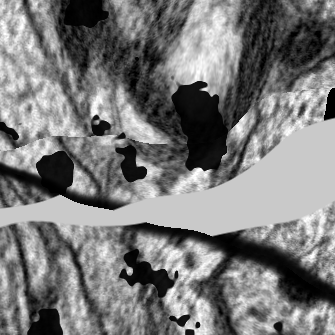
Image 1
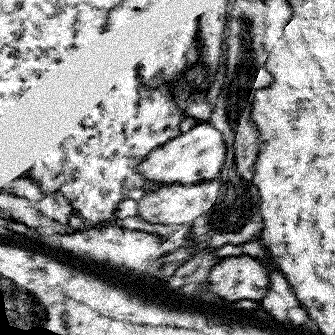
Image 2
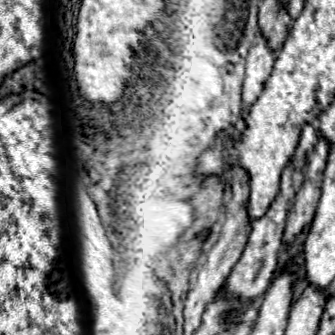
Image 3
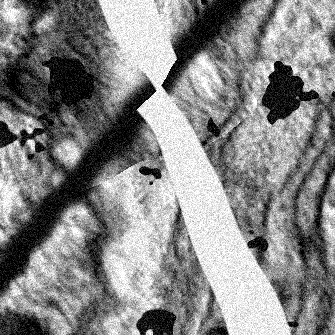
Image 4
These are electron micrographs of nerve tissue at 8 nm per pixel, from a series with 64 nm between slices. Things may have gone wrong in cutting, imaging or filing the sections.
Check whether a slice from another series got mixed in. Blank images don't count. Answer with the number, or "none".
2

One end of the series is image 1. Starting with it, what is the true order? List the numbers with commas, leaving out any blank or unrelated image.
1, 4, 3

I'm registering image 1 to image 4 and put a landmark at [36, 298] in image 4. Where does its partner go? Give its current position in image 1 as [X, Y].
[270, 317]

